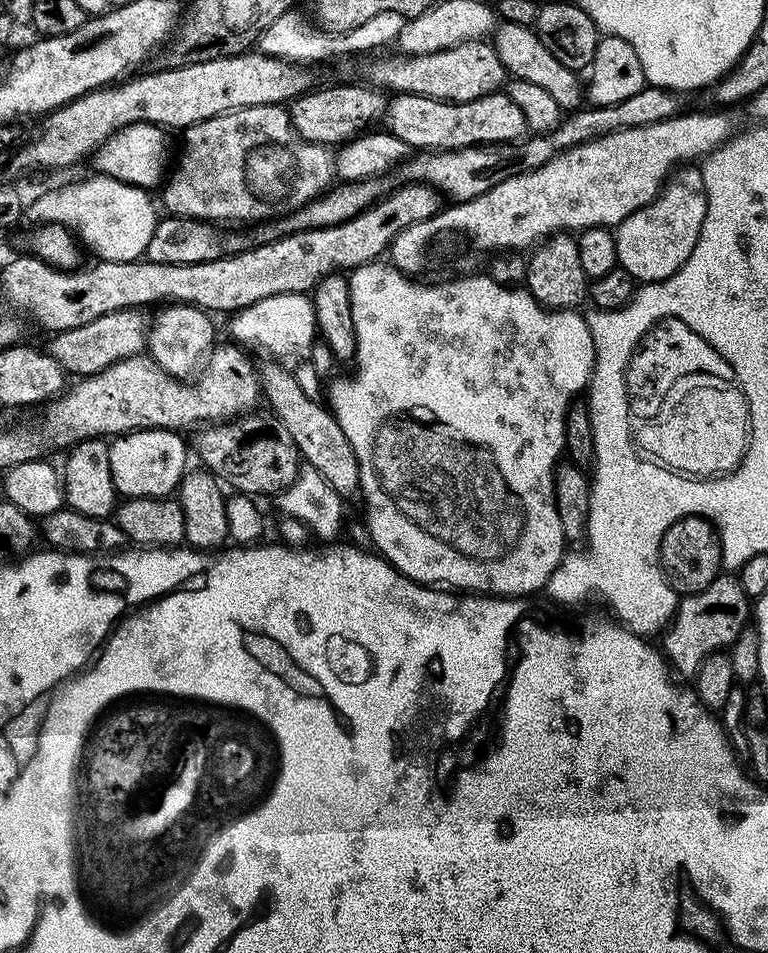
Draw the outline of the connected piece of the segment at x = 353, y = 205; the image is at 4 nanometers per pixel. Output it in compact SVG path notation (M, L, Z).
M379 175L375 178L353 180L351 182L336 182L328 191L321 192L315 200L309 204L303 204L297 212L290 212L286 216L279 217L275 222L261 222L251 229L248 240L240 230L224 230L211 232L209 225L202 220L187 220L184 216L171 214L157 219L154 226L154 234L148 243L146 259L159 264L201 264L207 260L219 260L234 252L243 252L249 245L269 244L271 240L277 240L280 236L288 236L291 232L301 232L311 228L329 228L334 224L354 218L370 205L376 203L381 196L387 196L392 191L393 181L388 181L387 175Z

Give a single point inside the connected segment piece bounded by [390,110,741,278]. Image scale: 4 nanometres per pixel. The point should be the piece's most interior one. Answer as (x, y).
(598, 184)

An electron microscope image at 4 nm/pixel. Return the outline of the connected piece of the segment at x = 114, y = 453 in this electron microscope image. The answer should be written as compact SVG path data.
M143 428L137 432L125 432L123 436L117 436L109 443L108 449L110 450L110 474L114 478L114 486L116 487L117 493L121 497L127 498L129 496L158 496L161 498L168 498L173 495L180 486L181 480L185 477L186 469L189 467L188 464L188 452L190 456L190 448L184 445L184 440L179 431L171 428Z

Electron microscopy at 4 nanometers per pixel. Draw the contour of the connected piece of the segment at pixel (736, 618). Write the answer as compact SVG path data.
M732 574L716 576L701 592L692 592L676 605L676 613L663 633L663 655L669 665L688 678L695 677L702 662L710 654L731 649L732 643L750 624L750 597L742 590L739 579Z

